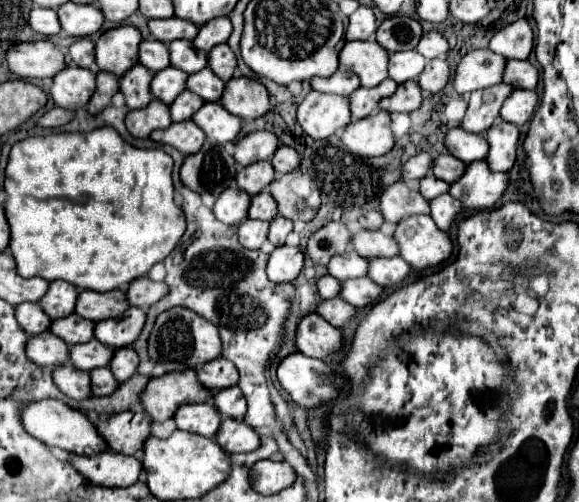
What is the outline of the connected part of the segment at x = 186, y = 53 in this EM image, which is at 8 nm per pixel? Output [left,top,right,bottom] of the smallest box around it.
[168,39,208,73]

